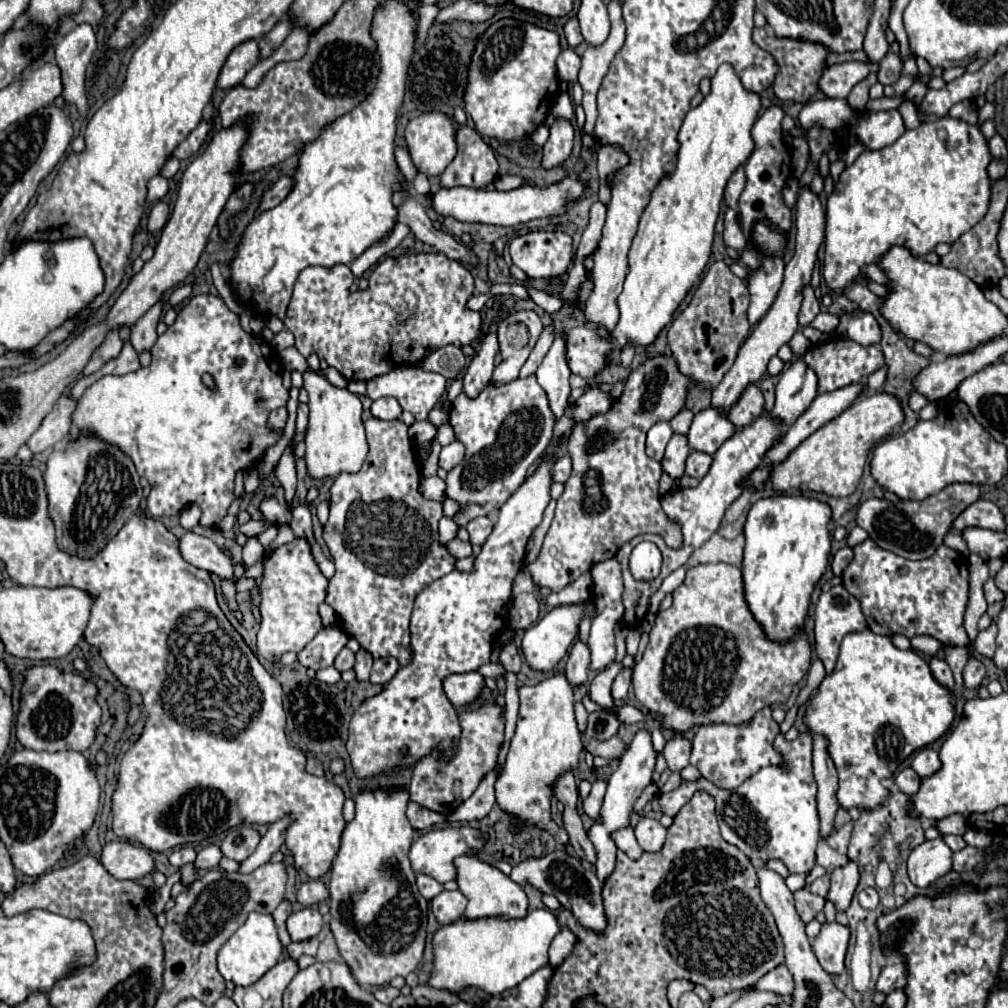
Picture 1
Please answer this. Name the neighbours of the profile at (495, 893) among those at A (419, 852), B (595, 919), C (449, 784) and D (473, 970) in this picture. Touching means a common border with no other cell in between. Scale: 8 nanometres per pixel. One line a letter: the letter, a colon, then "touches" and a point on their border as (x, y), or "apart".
A: touches (458, 856)
B: touches (515, 881)
C: apart
D: touches (495, 915)

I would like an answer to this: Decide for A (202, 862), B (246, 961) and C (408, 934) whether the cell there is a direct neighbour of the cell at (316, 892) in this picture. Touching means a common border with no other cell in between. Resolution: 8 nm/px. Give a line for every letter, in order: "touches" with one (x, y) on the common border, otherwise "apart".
A: apart
B: apart
C: touches (329, 893)

